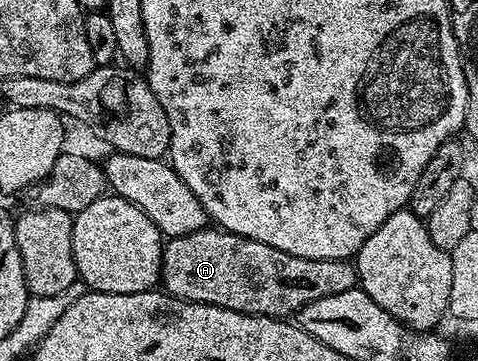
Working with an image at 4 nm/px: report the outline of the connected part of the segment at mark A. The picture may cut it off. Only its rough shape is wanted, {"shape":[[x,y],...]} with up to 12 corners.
{"shape":[[207,227],[162,246],[171,297],[289,318],[355,288],[304,259]]}

